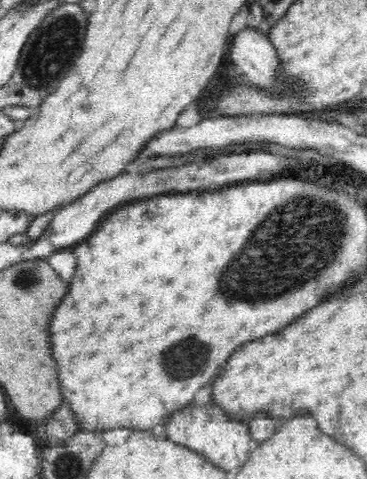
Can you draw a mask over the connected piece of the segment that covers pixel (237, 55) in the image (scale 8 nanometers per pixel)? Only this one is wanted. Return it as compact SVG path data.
M245 27L233 34L229 48L231 62L239 66L243 77L258 87L277 90L278 58L272 42L262 30Z

